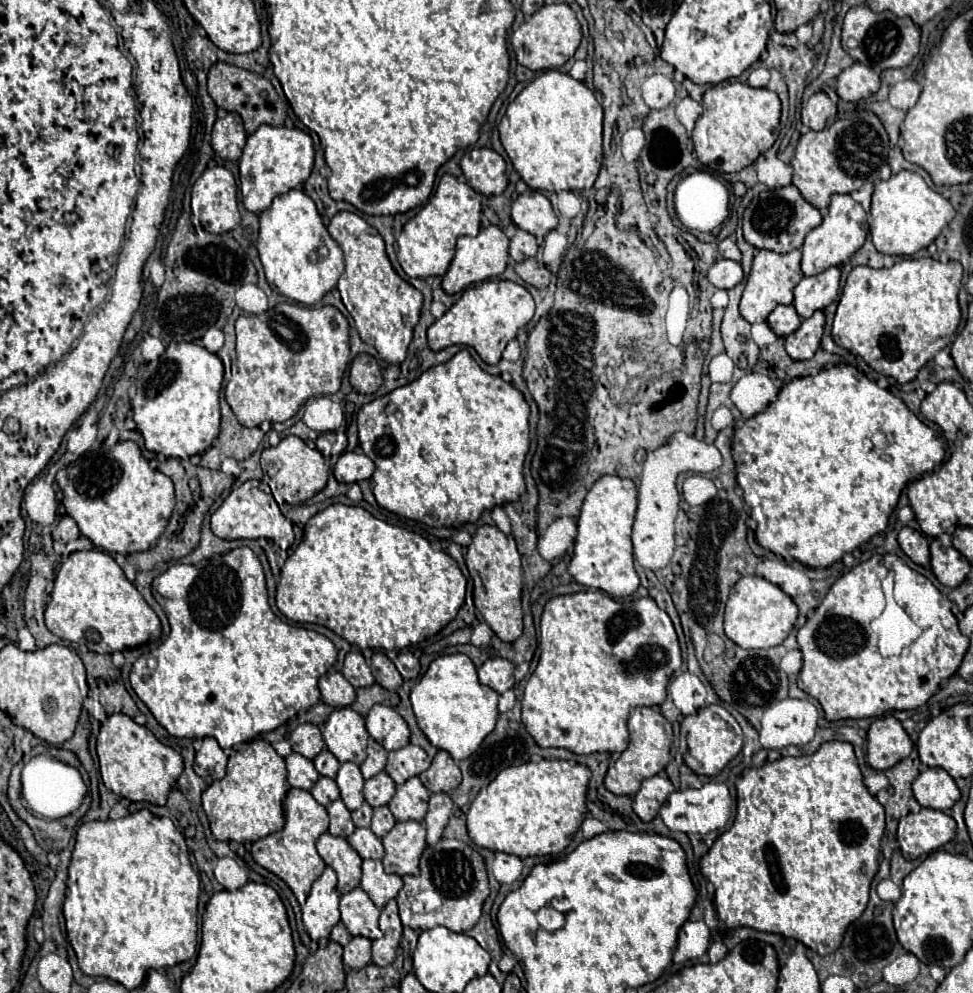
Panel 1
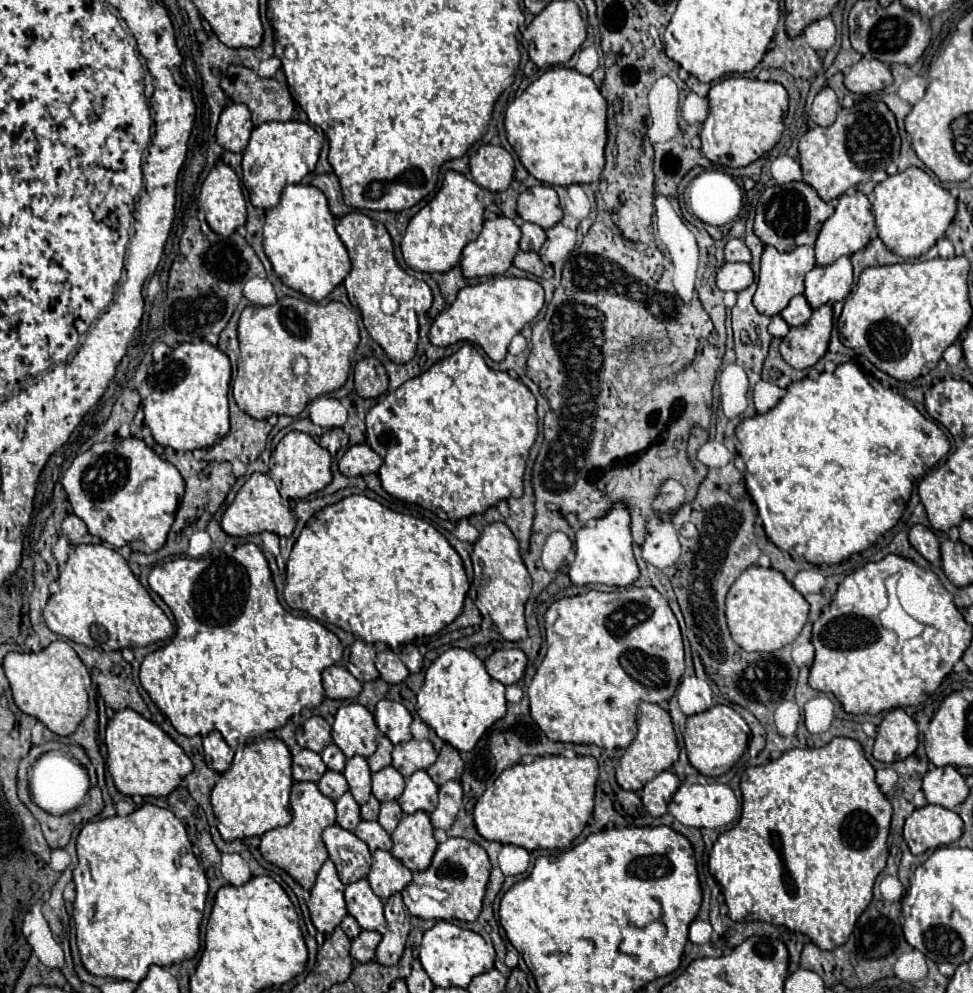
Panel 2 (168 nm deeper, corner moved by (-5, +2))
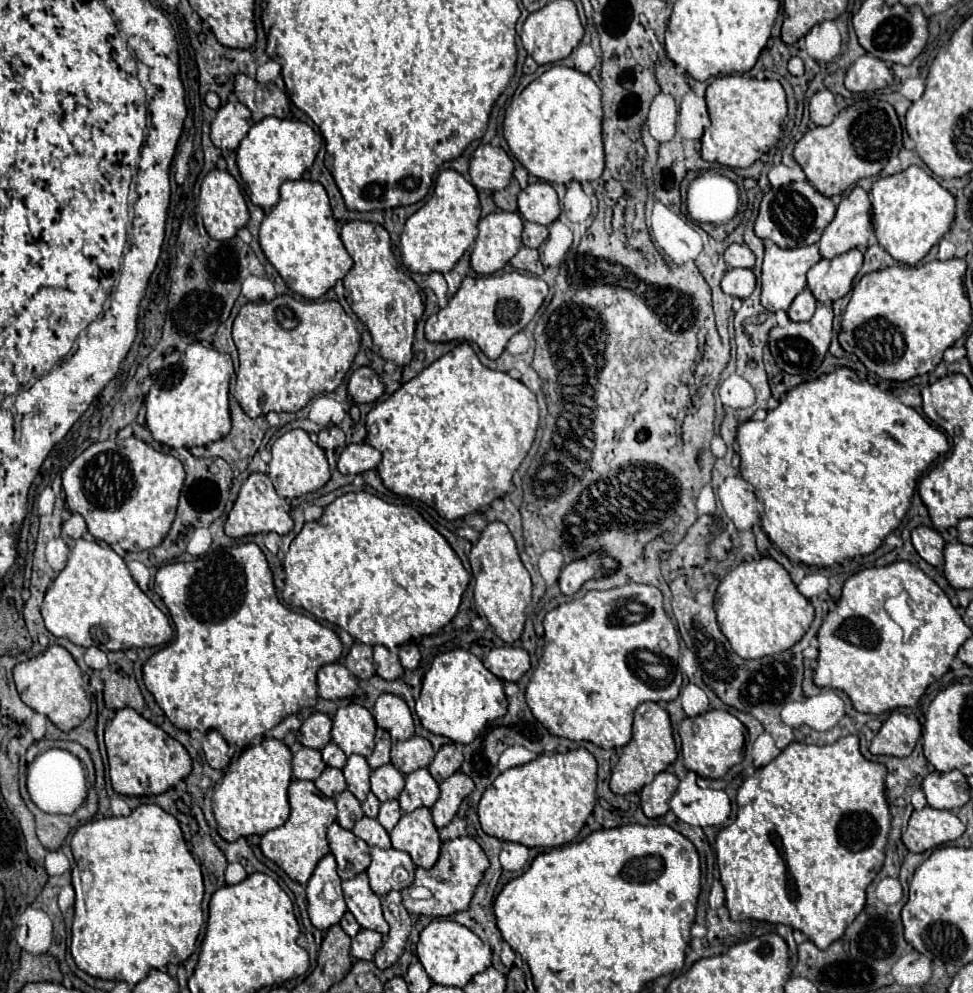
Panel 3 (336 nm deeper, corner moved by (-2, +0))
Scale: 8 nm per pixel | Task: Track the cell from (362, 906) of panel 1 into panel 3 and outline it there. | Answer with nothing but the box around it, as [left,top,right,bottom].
[341,872,389,934]

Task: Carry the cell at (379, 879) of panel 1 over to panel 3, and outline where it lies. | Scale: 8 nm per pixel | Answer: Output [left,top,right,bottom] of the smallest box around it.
[367,848,415,896]

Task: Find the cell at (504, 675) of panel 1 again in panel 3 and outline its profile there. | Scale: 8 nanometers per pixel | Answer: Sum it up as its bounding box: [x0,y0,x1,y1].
[483,646,529,682]

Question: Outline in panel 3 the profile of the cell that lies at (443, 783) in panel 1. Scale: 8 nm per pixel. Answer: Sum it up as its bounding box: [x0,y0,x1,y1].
[429,742,463,782]

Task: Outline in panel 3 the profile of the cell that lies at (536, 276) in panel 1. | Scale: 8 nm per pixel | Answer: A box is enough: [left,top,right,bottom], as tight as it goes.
[511,246,543,276]

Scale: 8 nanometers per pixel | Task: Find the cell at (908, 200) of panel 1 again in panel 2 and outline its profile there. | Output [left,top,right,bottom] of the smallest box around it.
[872,166,956,258]

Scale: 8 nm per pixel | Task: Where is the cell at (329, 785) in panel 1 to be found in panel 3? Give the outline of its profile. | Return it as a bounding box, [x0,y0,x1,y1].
[315,768,347,798]

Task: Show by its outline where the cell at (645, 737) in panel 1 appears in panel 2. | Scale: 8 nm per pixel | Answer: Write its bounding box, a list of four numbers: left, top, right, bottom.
[616,702,680,792]

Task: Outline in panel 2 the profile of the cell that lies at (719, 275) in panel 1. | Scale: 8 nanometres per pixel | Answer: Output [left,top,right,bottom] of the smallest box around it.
[716,262,754,292]

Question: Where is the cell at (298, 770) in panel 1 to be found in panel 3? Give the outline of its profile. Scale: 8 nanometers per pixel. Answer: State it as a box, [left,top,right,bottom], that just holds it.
[293,748,325,780]

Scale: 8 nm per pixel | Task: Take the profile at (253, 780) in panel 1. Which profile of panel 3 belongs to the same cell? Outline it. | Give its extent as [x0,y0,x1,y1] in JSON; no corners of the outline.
[213,738,291,842]

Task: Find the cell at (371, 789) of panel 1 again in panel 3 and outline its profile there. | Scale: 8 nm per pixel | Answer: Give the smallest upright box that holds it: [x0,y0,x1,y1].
[371,764,405,802]

